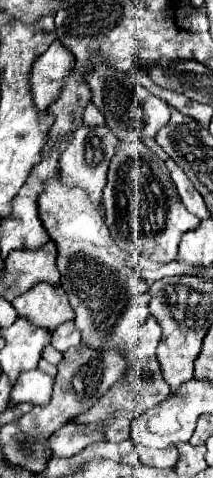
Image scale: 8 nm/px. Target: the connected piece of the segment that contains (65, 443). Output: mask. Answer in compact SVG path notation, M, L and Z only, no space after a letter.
M76 423L64 425L56 433L52 433L50 439L48 439L52 457L72 457L72 455L76 455L78 451L82 451L86 445L90 445L94 441L104 441L104 435L102 433L84 435Z

